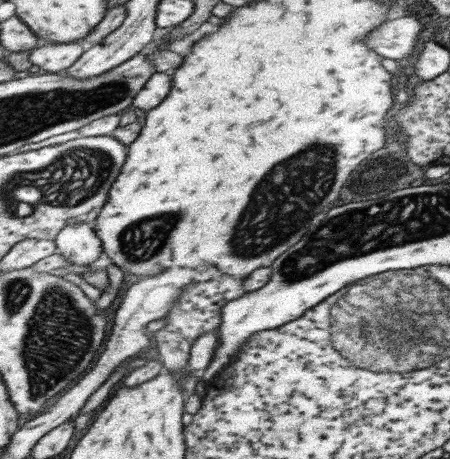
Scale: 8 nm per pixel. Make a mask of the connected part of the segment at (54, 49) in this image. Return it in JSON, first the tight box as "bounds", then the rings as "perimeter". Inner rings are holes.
{"bounds":[29,44,85,74],"perimeter":[[[49,44],[31,50],[29,62],[31,66],[41,68],[45,74],[59,74],[61,70],[67,70],[71,64],[75,64],[83,52],[85,50],[81,44]]]}

